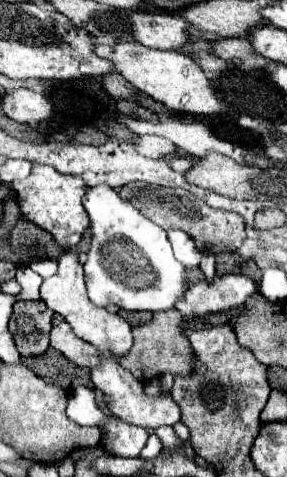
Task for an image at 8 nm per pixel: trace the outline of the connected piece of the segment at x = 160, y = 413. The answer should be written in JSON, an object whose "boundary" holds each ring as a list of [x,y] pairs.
{"boundary":[[[66,252],[64,258],[60,258],[58,264],[58,272],[44,280],[44,284],[40,286],[40,298],[46,302],[48,308],[52,308],[56,314],[60,314],[74,330],[74,334],[78,334],[78,338],[82,338],[84,342],[92,344],[98,348],[98,356],[100,356],[100,364],[96,368],[92,368],[90,376],[92,382],[98,390],[102,390],[102,394],[106,394],[108,398],[108,412],[114,414],[116,418],[130,422],[130,424],[138,424],[142,428],[152,428],[156,430],[158,426],[172,426],[174,422],[180,420],[180,408],[178,404],[170,398],[150,398],[144,394],[142,382],[138,382],[132,372],[124,370],[120,366],[120,358],[126,356],[132,348],[132,336],[126,336],[126,320],[122,320],[118,314],[110,314],[106,308],[94,306],[88,300],[86,294],[86,286],[84,286],[84,272],[82,266],[78,262],[78,256],[72,252]]]}

